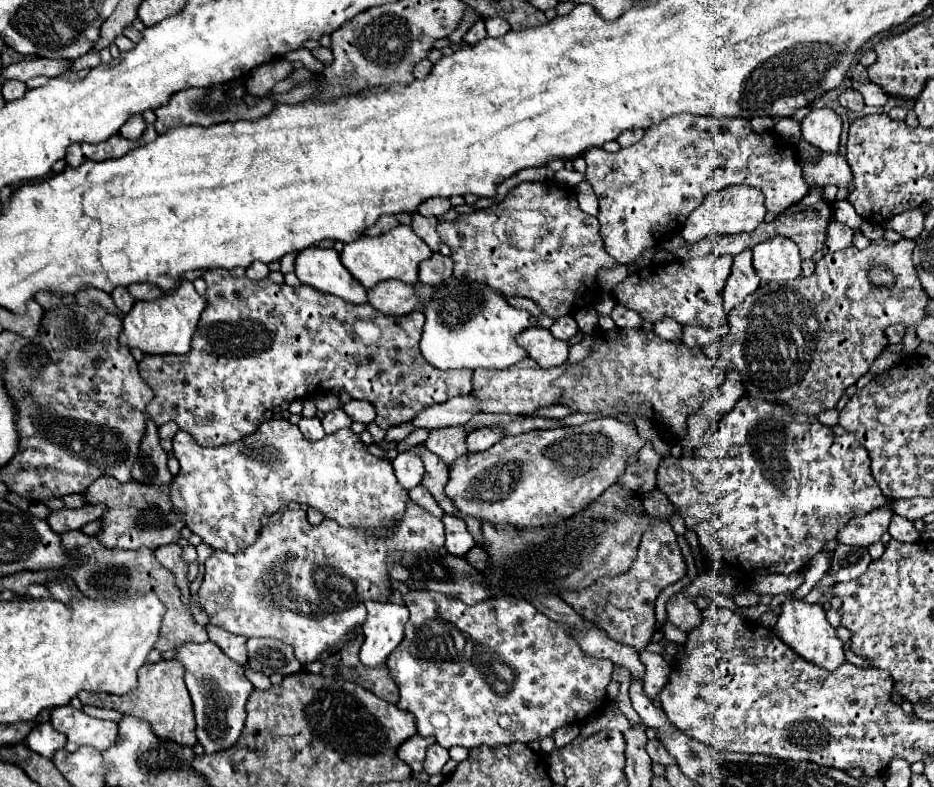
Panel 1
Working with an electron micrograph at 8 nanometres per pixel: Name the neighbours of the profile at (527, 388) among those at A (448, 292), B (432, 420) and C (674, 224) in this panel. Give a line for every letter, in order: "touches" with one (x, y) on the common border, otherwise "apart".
A: touches (500, 368)
B: touches (476, 400)
C: apart

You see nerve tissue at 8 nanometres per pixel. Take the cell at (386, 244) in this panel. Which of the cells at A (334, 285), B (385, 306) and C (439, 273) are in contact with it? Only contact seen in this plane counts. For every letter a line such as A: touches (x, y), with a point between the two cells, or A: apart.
A: touches (350, 273)
B: touches (391, 279)
C: touches (419, 264)

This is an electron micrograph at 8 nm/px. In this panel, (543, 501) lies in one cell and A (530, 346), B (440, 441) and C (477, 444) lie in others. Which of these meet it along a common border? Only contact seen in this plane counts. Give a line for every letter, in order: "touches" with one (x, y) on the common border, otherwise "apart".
A: apart
B: touches (457, 458)
C: touches (487, 448)

